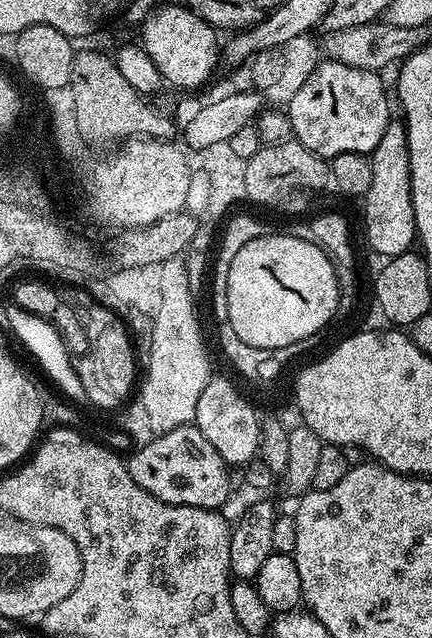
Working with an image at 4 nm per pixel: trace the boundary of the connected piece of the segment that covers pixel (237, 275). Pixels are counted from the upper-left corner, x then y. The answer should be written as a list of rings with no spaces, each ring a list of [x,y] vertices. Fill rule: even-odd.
[[[266,233],[257,237],[256,240],[250,241],[247,245],[242,246],[240,253],[234,258],[229,267],[228,277],[228,315],[226,322],[231,323],[237,336],[249,345],[263,346],[265,349],[277,349],[278,347],[294,348],[294,343],[299,343],[302,339],[307,339],[310,335],[315,335],[331,318],[336,318],[339,303],[339,278],[335,276],[335,270],[331,264],[331,259],[317,245],[313,245],[308,239],[293,237],[290,233],[283,235],[272,235]]]

